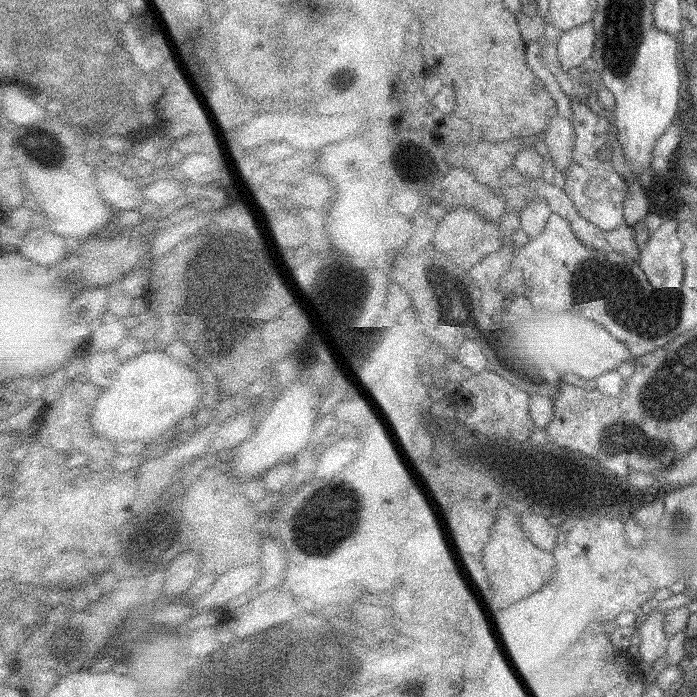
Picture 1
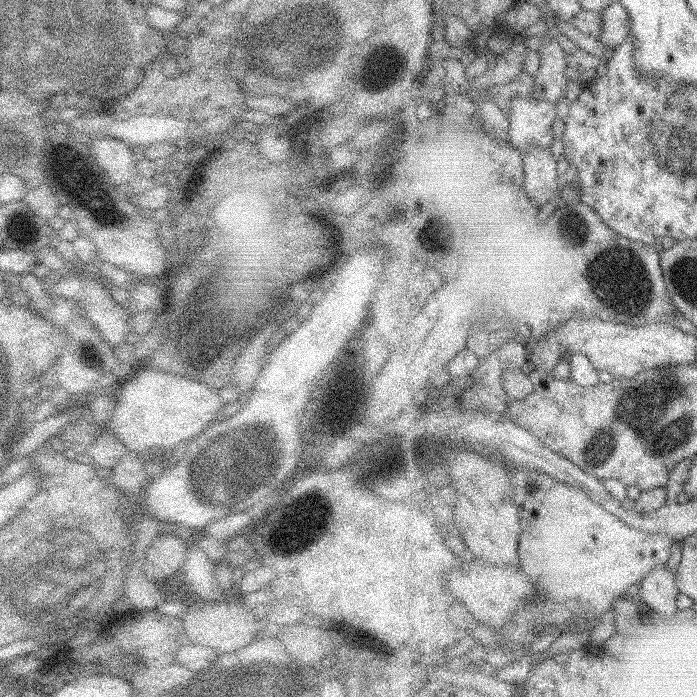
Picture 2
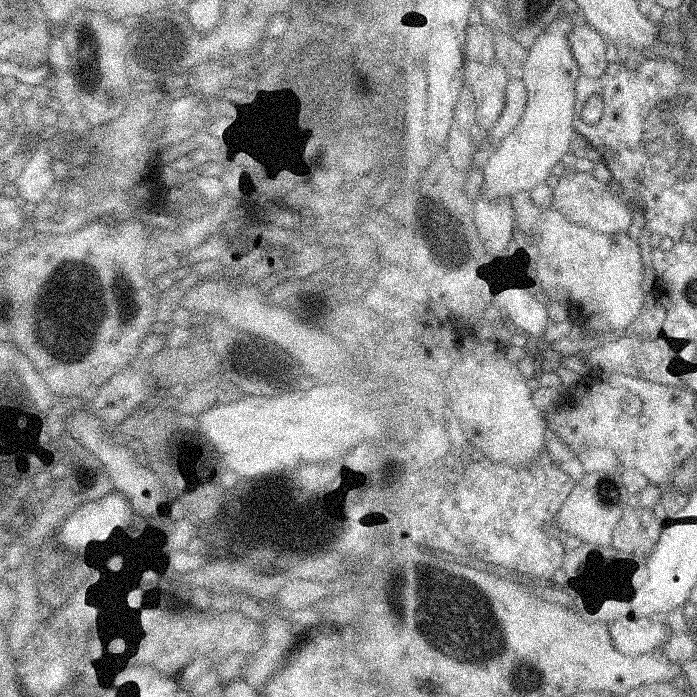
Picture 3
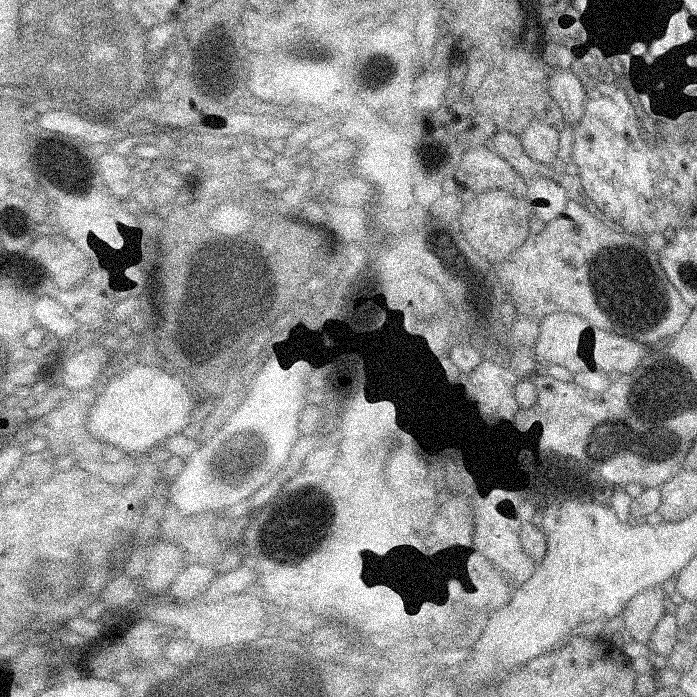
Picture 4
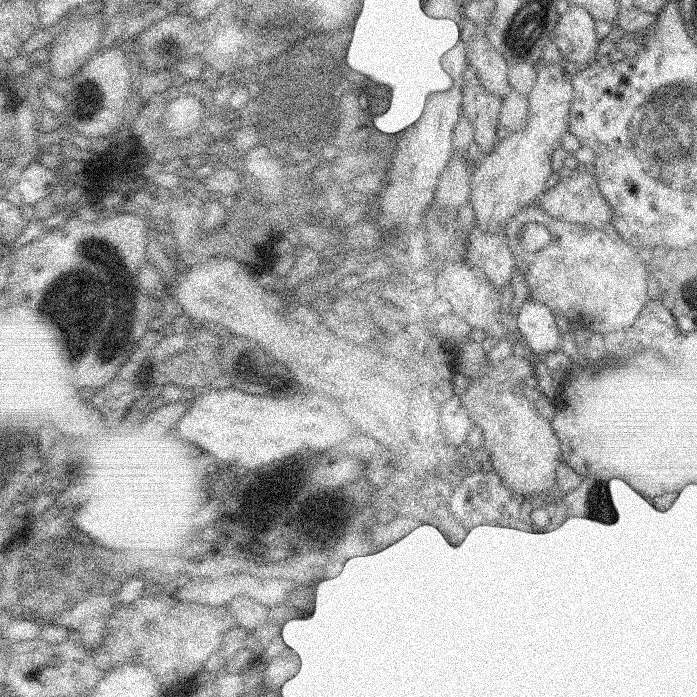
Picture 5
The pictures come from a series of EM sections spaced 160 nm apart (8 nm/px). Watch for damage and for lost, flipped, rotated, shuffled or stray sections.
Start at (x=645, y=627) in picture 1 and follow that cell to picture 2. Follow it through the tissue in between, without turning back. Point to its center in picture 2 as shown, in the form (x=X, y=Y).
(x=659, y=590)

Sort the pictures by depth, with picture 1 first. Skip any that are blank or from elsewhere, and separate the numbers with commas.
1, 4, 2, 5, 3

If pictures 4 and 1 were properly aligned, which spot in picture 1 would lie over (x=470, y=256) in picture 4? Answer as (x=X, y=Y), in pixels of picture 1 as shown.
(x=447, y=262)

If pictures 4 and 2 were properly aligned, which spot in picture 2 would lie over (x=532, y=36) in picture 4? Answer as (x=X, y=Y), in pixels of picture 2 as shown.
(x=532, y=36)

